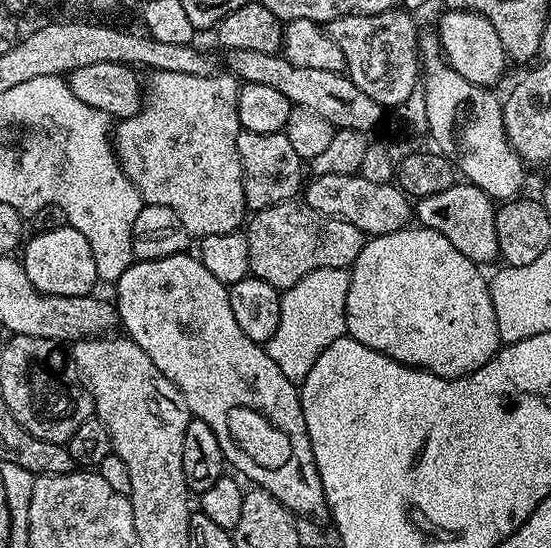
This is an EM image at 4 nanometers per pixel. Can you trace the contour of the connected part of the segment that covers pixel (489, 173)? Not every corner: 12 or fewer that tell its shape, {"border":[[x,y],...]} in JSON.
{"border":[[433,31],[418,37],[433,147],[495,202],[524,161],[503,101],[456,74]]}

